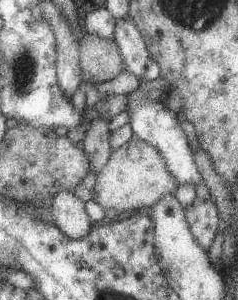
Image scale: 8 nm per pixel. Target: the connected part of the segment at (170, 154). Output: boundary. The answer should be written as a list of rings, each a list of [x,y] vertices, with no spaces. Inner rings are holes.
[[[135,89],[133,93],[128,95],[129,104],[126,111],[131,115],[129,124],[133,128],[134,135],[158,149],[163,159],[165,159],[167,171],[173,175],[173,179],[177,181],[178,186],[193,184],[194,187],[197,187],[199,183],[203,183],[203,177],[201,177],[199,167],[197,167],[195,157],[193,157],[193,150],[189,145],[189,140],[183,127],[181,127],[181,123],[179,123],[179,119],[177,119],[177,113],[168,110],[167,105],[161,103],[160,100],[151,101],[145,91],[141,91],[141,89]]]

